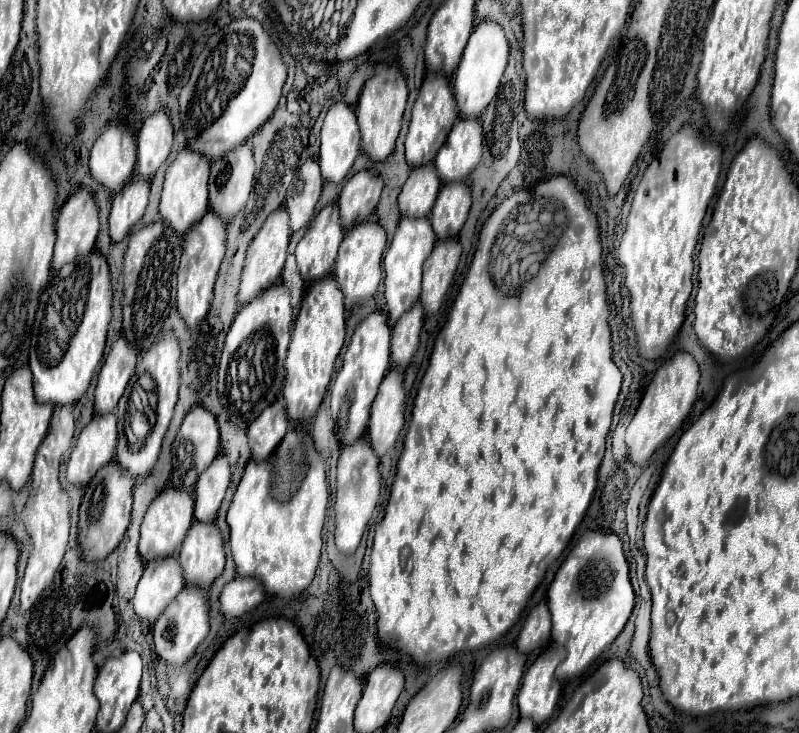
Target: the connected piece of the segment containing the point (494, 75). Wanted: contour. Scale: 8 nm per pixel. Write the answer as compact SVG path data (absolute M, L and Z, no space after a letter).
M481 20L471 32L471 38L465 46L453 82L455 100L459 106L459 114L463 118L477 118L487 108L487 104L495 98L501 84L501 76L507 66L507 56L509 56L509 44L503 28L493 20Z

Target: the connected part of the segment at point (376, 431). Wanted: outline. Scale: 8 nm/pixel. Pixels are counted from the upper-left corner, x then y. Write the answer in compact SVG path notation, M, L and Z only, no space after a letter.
M389 370L371 406L371 418L367 426L369 442L377 456L383 456L397 442L397 436L405 424L403 402L403 370Z

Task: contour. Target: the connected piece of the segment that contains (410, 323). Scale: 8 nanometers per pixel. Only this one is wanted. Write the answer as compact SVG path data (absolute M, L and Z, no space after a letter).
M415 302L415 306L411 306L411 310L407 310L407 314L403 314L403 318L399 318L399 322L393 326L393 332L391 332L391 364L393 366L399 366L399 368L409 366L419 346L423 316L425 316L423 306Z

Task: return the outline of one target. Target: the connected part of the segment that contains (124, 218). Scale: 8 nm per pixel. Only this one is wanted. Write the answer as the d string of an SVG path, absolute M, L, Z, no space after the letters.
M131 178L127 186L113 198L113 208L109 216L109 234L113 242L119 242L127 236L127 232L143 218L149 200L149 180Z

